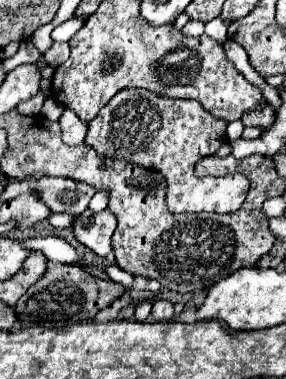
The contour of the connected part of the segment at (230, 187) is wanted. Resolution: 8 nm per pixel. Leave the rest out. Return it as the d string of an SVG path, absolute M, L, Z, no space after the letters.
M128 88L120 90L100 112L98 116L88 124L88 134L86 134L86 144L98 152L98 156L118 156L126 162L134 162L152 170L162 172L166 178L166 204L170 212L182 214L182 212L236 212L242 202L246 200L250 182L242 173L233 173L222 177L194 176L194 162L202 156L216 154L216 150L226 142L226 122L214 118L208 114L200 102L196 100L174 100L174 98L164 98L156 96L154 92L142 90L142 88Z

